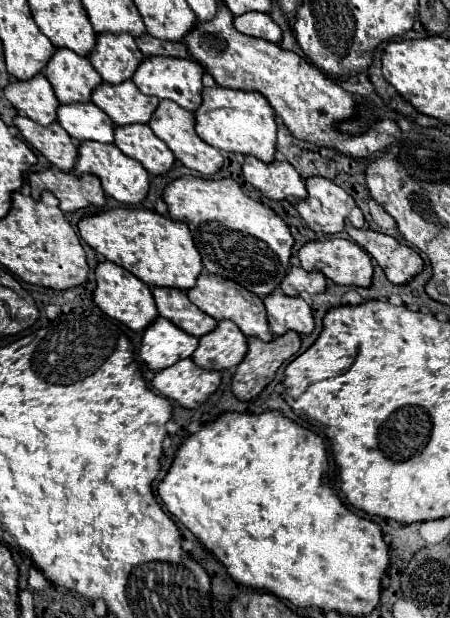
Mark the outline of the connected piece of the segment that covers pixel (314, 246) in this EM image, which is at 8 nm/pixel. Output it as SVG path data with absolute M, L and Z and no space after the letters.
M329 237L323 241L319 241L319 239L309 241L299 249L297 257L299 257L301 267L305 271L317 269L337 285L355 285L355 287L369 287L371 285L371 275L373 275L371 259L355 241L341 239L341 237Z

